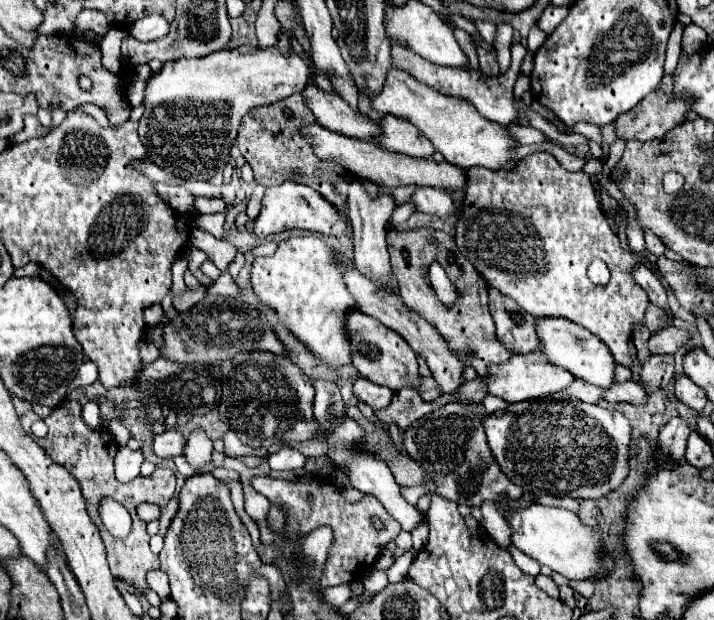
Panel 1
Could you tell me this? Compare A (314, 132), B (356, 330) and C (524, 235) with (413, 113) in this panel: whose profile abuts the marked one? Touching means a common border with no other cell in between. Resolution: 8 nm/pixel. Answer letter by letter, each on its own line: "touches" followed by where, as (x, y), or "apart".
A: touches (457, 165)
B: apart
C: touches (496, 169)

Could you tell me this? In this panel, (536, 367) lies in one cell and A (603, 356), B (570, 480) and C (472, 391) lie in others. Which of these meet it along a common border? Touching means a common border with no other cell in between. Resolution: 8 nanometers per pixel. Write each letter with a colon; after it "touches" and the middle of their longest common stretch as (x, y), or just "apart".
A: touches (557, 364)
B: touches (536, 397)
C: touches (485, 385)

